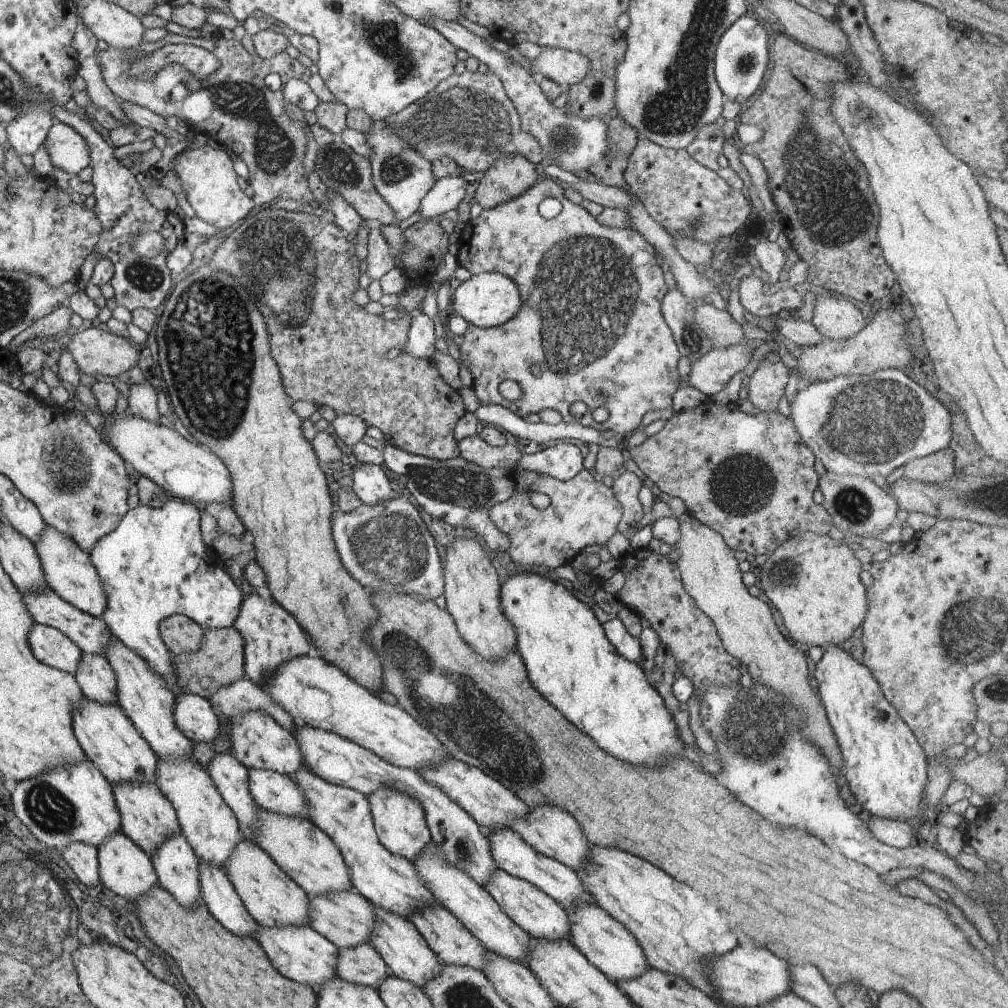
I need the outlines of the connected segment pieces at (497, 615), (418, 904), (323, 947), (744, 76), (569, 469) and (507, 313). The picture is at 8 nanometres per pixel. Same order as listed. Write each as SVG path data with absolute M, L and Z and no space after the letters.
M468 533L457 536L447 548L443 564L447 609L461 637L486 660L499 659L516 648L514 627L501 609L498 574L482 542L474 537L468 538Z
M308 768L288 776L304 793L309 820L325 832L342 853L354 890L372 904L406 918L416 909L438 903L423 880L420 880L413 862L406 857L392 854L380 842L367 796L348 787L327 783Z
M258 925L255 939L265 950L272 966L287 979L308 983L316 990L337 975L339 948L318 934L310 925L282 925L272 928Z
M752 11L742 15L730 28L720 37L714 55L715 79L720 85L726 98L739 103L745 102L744 96L757 92L758 86L762 83L762 77L766 72L770 52L768 52L768 24L760 22L764 20L762 14Z
M560 442L541 452L524 451L517 466L520 471L536 471L559 481L569 481L583 469L582 461L578 446Z
M483 272L454 284L450 309L465 318L470 326L489 329L513 319L523 303L517 284L509 277L496 272Z

